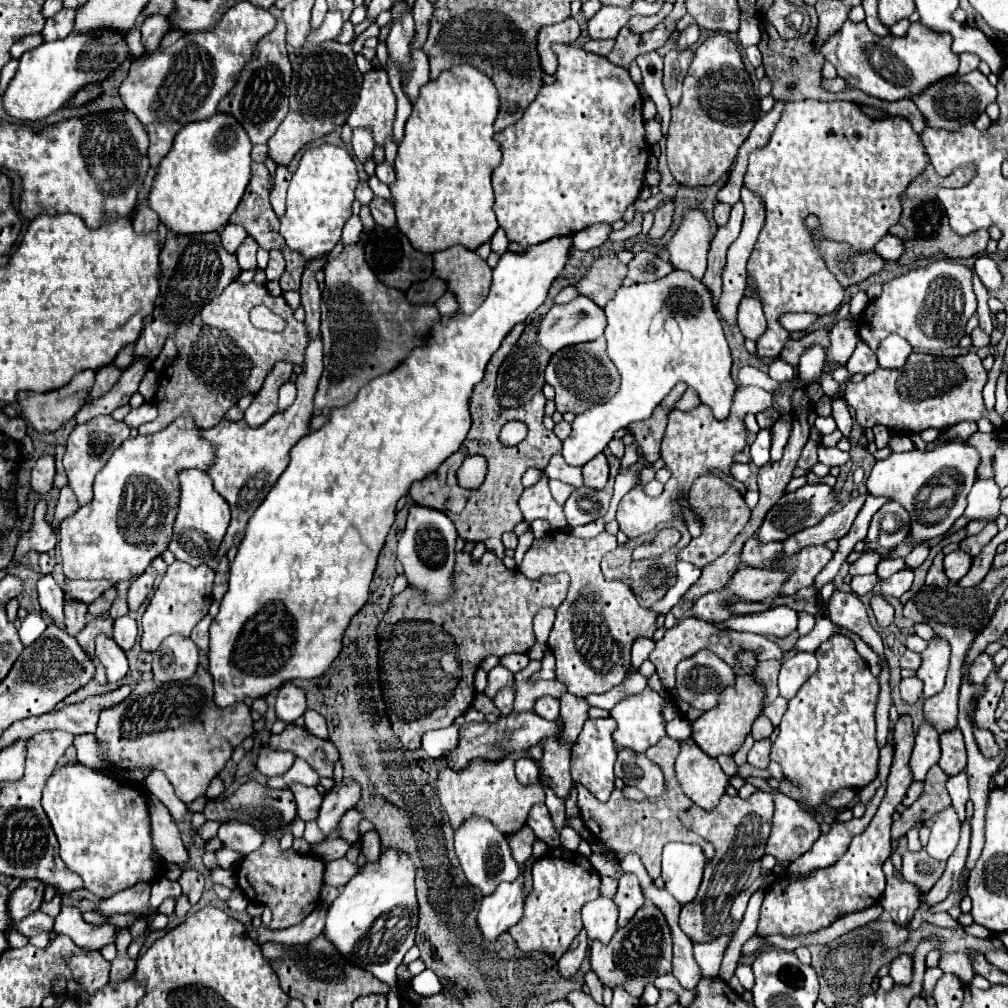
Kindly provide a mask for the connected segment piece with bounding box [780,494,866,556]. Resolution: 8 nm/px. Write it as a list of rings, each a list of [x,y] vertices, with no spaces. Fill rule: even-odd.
[[[860,494],[858,498],[854,498],[852,502],[848,502],[842,510],[830,512],[816,526],[804,528],[804,530],[796,532],[794,536],[786,538],[782,542],[784,548],[782,548],[780,556],[792,556],[792,554],[800,552],[806,546],[818,546],[818,544],[826,544],[828,540],[840,540],[842,536],[848,534],[848,528],[852,526],[852,522],[854,522],[856,514],[860,512],[864,500],[866,500],[866,494]]]

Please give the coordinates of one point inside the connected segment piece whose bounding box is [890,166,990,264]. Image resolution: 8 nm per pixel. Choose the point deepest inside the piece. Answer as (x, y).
(923, 224)

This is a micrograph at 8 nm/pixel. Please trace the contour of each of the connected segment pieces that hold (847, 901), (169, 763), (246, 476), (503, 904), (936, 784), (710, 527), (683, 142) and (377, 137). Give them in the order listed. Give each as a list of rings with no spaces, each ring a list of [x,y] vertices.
[[[900,716],[894,728],[894,762],[888,776],[888,790],[886,796],[872,818],[870,826],[858,834],[848,852],[830,868],[816,870],[806,878],[780,878],[774,882],[764,896],[762,910],[760,910],[760,936],[770,934],[782,934],[782,936],[798,936],[798,934],[810,934],[818,932],[822,928],[828,928],[838,914],[846,916],[850,912],[858,912],[862,908],[868,908],[880,900],[880,894],[884,892],[886,878],[882,872],[884,860],[890,856],[890,824],[892,814],[896,806],[902,802],[908,786],[912,784],[912,774],[908,768],[910,754],[914,748],[914,730],[912,730],[912,718]]]
[[[200,666],[196,676],[188,680],[168,684],[140,680],[128,700],[100,714],[94,736],[100,744],[100,756],[106,762],[124,770],[162,770],[174,786],[176,796],[184,804],[190,804],[198,796],[204,796],[210,780],[224,770],[234,748],[254,734],[250,708],[244,702],[218,708],[214,704],[212,678]]]
[[[316,338],[306,348],[302,372],[298,374],[298,380],[296,380],[298,396],[290,408],[286,408],[284,412],[276,412],[266,424],[258,428],[250,428],[244,420],[238,420],[238,422],[222,420],[214,428],[202,432],[204,438],[216,446],[216,462],[208,472],[214,482],[214,490],[230,504],[230,510],[232,510],[232,520],[222,540],[222,546],[218,550],[218,558],[222,558],[230,546],[240,542],[238,536],[244,536],[250,516],[264,502],[266,494],[272,490],[276,480],[288,468],[290,450],[296,446],[296,442],[302,436],[312,432],[310,430],[310,420],[314,416],[312,404],[314,404],[314,394],[316,394],[320,376],[322,376],[322,340]]]
[[[526,862],[520,864],[520,876],[514,882],[504,882],[492,896],[482,900],[478,912],[478,928],[486,936],[488,942],[496,940],[498,934],[514,926],[524,914],[524,900],[526,900],[526,886],[524,886],[524,870]]]
[[[938,764],[930,768],[928,778],[924,782],[924,792],[920,794],[920,798],[910,808],[904,810],[904,818],[892,824],[892,838],[904,836],[918,822],[926,822],[950,806],[946,780],[948,780],[948,774],[944,774],[944,770]]]
[[[708,472],[704,476],[698,476],[698,480],[692,484],[690,502],[696,502],[694,512],[702,520],[702,534],[698,538],[692,538],[690,544],[678,552],[678,560],[686,560],[698,568],[704,568],[728,550],[740,528],[744,528],[750,520],[750,508],[746,506],[744,496],[738,490],[726,484],[720,476]]]
[[[716,34],[706,38],[694,52],[694,60],[684,78],[682,100],[678,106],[672,108],[670,134],[666,140],[668,168],[672,176],[682,186],[712,186],[714,182],[718,182],[734,164],[738,148],[748,138],[758,118],[760,118],[760,98],[752,86],[750,74],[742,62],[742,54],[736,42],[726,34]]]
[[[374,68],[364,76],[360,100],[352,110],[350,128],[372,128],[374,142],[384,146],[388,134],[392,134],[396,112],[396,96],[388,84],[388,76],[382,68]]]

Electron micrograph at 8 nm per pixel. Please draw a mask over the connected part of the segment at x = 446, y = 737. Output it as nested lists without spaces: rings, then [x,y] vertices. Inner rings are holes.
[[[452,724],[444,730],[430,730],[422,736],[422,748],[432,756],[432,758],[442,758],[444,752],[454,750],[458,744],[458,726]]]

